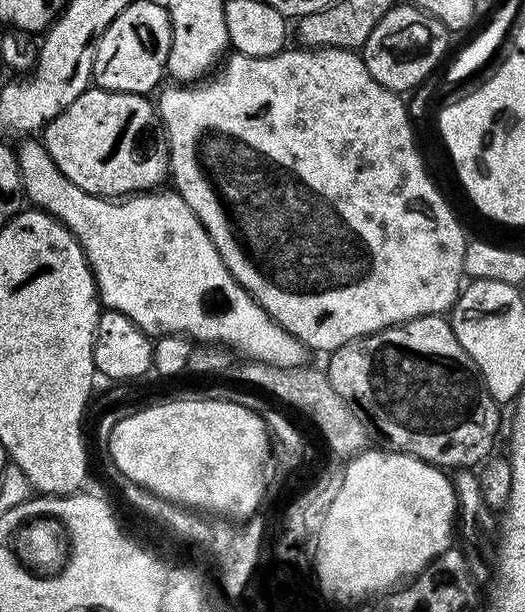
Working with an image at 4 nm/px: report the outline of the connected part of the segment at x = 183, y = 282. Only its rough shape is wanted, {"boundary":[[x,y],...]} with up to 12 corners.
{"boundary":[[38,139],[23,195],[151,338],[304,367],[174,190],[73,186]]}

